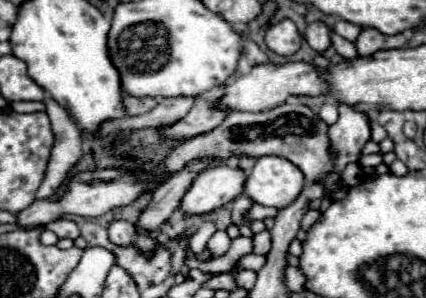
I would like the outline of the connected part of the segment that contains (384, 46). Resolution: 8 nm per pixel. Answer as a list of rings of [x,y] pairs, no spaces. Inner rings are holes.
[[[363,28],[359,38],[355,40],[359,56],[369,56],[377,50],[391,50],[391,48],[403,48],[407,44],[407,38],[403,34],[385,36],[375,28]]]

